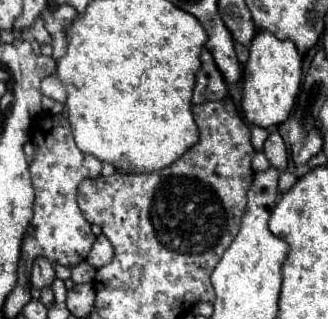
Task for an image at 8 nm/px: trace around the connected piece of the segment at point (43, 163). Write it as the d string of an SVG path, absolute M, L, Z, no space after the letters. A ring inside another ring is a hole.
M61 114L43 118L37 124L35 134L39 134L39 142L35 142L35 158L29 166L35 188L35 214L23 238L21 260L35 260L43 256L55 264L73 268L85 260L95 240L91 224L83 218L77 206L77 186L85 178L101 176L101 160L77 148L69 120Z

